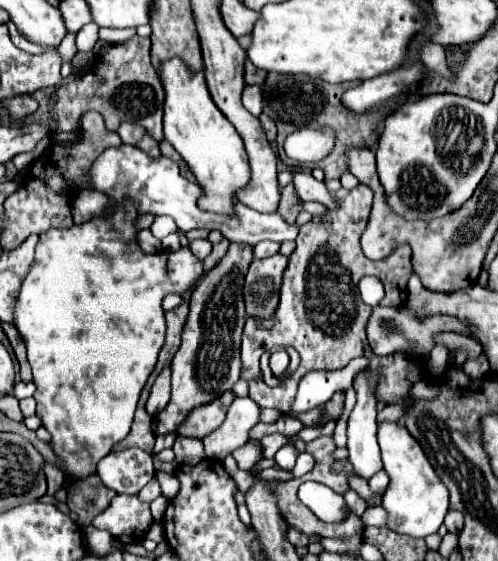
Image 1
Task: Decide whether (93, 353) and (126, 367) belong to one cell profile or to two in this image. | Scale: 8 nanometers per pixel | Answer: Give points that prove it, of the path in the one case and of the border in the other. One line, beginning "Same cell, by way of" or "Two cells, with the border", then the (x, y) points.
Same cell, by way of (110, 358)

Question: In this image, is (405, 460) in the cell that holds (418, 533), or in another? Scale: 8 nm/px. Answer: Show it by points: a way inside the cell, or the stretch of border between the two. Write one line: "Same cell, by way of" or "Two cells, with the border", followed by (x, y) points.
Same cell, by way of (415, 528)

